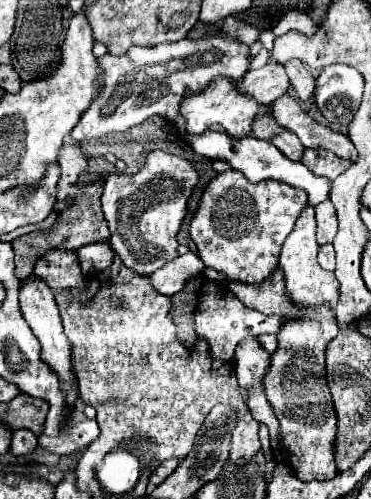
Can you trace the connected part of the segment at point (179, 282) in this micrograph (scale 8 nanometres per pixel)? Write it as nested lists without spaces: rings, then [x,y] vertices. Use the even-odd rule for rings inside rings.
[[[186,252],[184,256],[174,258],[172,262],[164,264],[160,270],[150,274],[150,278],[152,278],[152,286],[158,292],[172,296],[172,294],[180,292],[190,278],[194,278],[196,274],[200,274],[204,270],[206,270],[206,266],[202,264],[200,256],[194,252]]]

